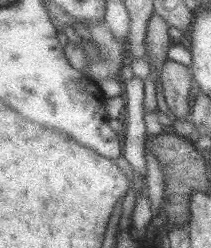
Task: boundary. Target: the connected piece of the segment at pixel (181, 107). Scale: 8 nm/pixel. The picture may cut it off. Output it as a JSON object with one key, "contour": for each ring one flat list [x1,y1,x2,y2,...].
{"contour":[[172,60,162,63,160,79,163,96,170,114,176,119,185,120,190,112,190,78,191,73,187,66]]}

